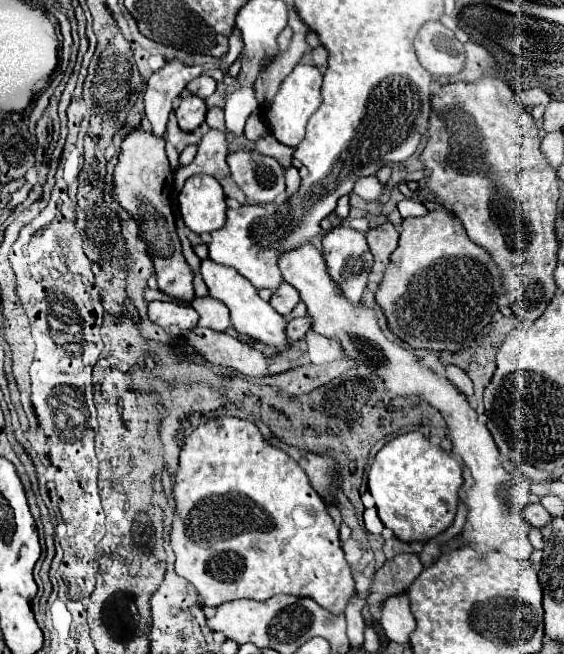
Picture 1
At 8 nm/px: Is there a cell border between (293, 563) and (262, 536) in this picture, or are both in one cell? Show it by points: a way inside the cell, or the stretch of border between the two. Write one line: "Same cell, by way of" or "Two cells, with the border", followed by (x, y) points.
Same cell, by way of (281, 563)

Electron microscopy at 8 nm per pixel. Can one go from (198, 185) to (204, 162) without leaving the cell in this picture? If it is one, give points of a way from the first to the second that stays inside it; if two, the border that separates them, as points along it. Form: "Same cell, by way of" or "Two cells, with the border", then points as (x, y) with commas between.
Two cells, with the border (176, 194), (182, 191), (184, 184), (192, 176), (205, 174), (212, 176), (212, 178), (215, 178), (220, 183), (227, 197)

